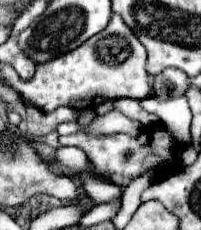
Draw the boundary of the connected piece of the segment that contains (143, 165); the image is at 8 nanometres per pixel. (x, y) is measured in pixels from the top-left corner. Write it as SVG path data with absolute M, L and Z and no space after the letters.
M153 126L143 130L137 138L129 134L109 134L109 136L95 136L91 132L79 130L69 136L59 136L61 146L77 146L85 150L87 158L95 164L97 172L107 176L109 180L115 180L117 186L125 188L133 178L139 174L151 170L151 168L161 168L167 164L169 152L173 152L173 136L163 128L163 126Z

